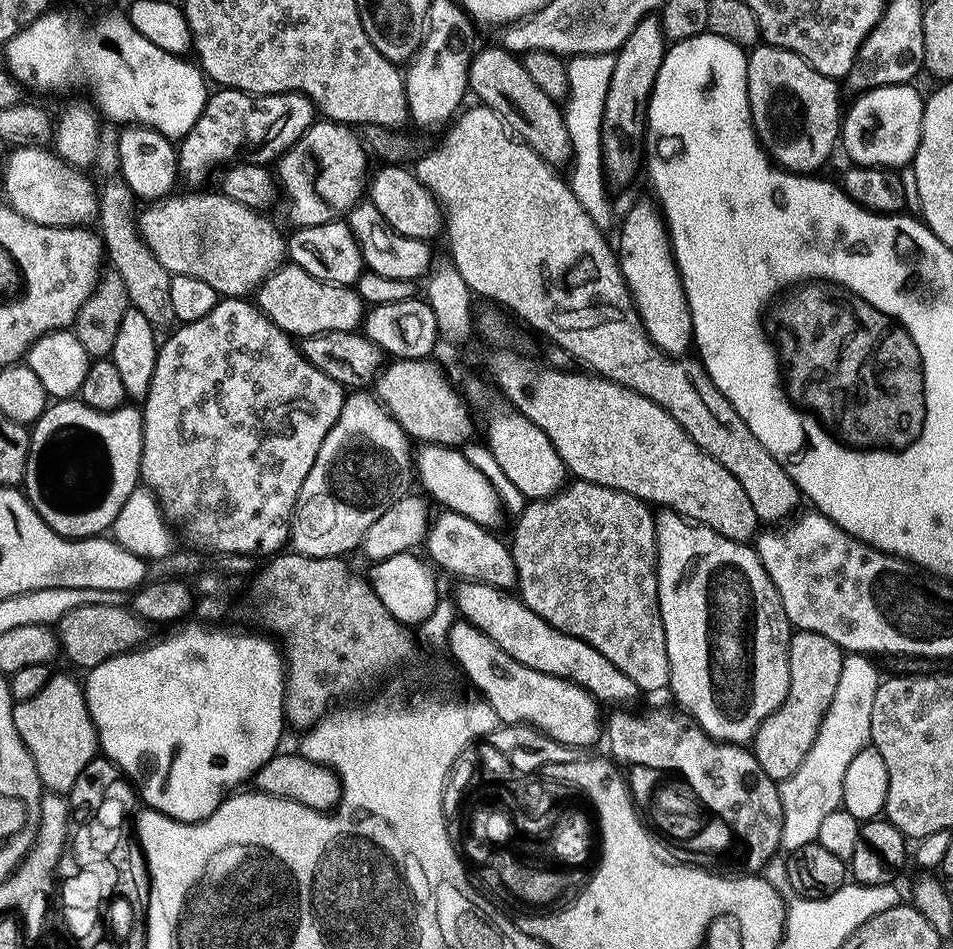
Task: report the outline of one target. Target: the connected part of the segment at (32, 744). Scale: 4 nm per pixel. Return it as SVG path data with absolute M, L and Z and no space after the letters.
M72 676L50 677L33 696L15 701L12 717L30 758L34 758L41 785L57 794L71 792L78 774L98 755L96 727L84 701L81 681Z

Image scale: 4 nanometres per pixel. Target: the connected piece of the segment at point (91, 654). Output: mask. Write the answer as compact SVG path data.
M119 603L83 604L66 613L54 628L63 658L87 670L106 662L110 656L120 656L141 647L149 639L149 625L131 607L120 607Z

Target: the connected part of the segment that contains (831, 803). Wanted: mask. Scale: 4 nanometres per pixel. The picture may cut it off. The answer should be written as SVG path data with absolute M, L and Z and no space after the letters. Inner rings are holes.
M864 654L845 655L842 675L838 677L838 690L834 690L834 702L830 702L822 718L810 754L802 758L802 766L798 766L790 778L779 781L782 802L780 842L785 849L795 850L815 841L822 821L844 803L842 782L846 778L846 766L850 766L854 754L869 747L872 738L870 714L874 710L874 694L882 676L868 660L871 659Z

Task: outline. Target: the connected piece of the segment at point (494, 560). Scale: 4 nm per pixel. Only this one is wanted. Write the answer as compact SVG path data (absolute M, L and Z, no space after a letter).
M447 510L433 517L425 536L424 548L428 550L427 557L437 566L458 576L457 579L487 583L501 590L510 590L516 584L516 571L512 551L509 545L496 536L493 531L473 522L465 515Z

